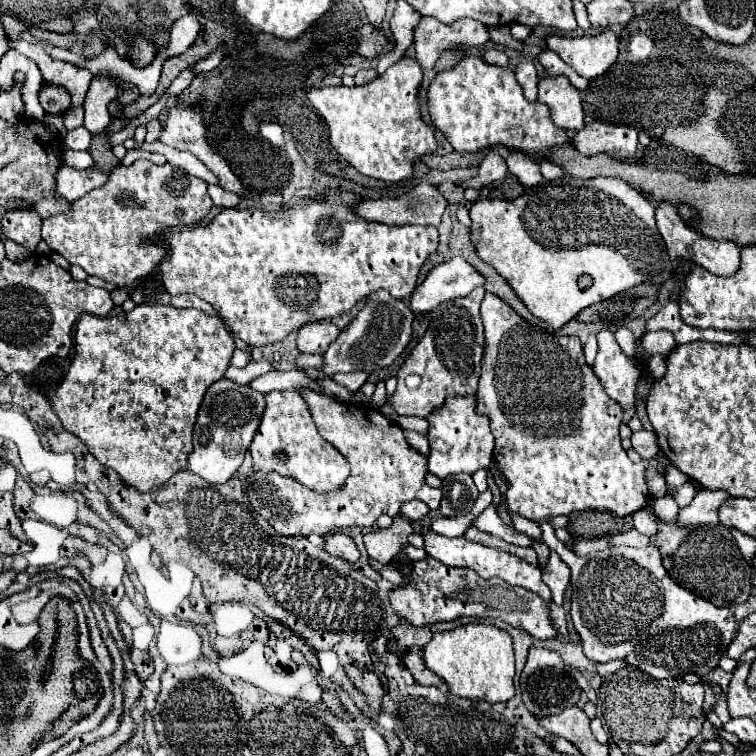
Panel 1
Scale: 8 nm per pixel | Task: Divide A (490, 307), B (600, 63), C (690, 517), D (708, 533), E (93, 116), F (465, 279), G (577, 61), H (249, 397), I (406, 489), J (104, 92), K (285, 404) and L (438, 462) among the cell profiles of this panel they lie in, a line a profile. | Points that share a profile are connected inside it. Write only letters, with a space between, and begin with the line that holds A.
A
B G
C
D
E J
F
H
I
K
L

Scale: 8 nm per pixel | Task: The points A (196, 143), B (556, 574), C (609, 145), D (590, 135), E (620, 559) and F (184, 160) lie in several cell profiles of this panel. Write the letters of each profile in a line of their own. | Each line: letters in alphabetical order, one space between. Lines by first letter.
A
B
C D
E
F

